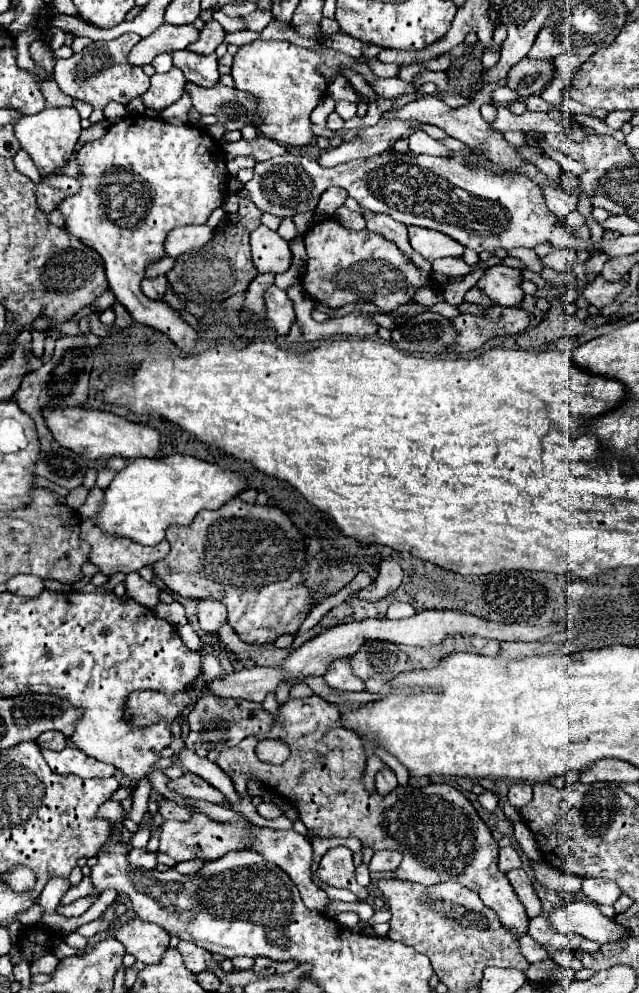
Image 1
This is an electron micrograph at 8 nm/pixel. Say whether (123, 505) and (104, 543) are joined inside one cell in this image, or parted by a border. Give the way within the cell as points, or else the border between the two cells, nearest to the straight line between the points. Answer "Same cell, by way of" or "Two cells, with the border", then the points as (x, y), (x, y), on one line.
Two cells, with the border (94, 518), (96, 523), (102, 528), (102, 531), (115, 536), (130, 538), (145, 546), (156, 546), (159, 542), (166, 539)

